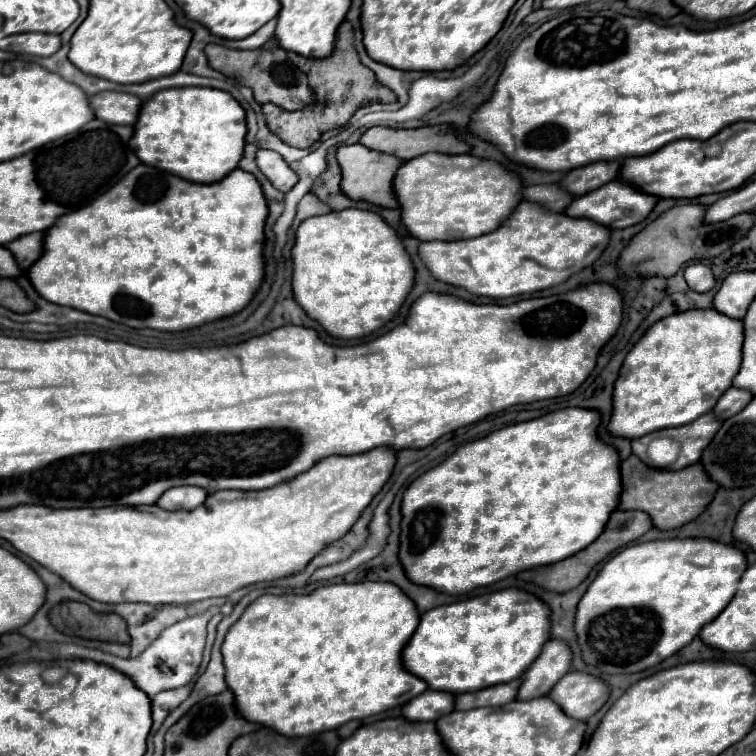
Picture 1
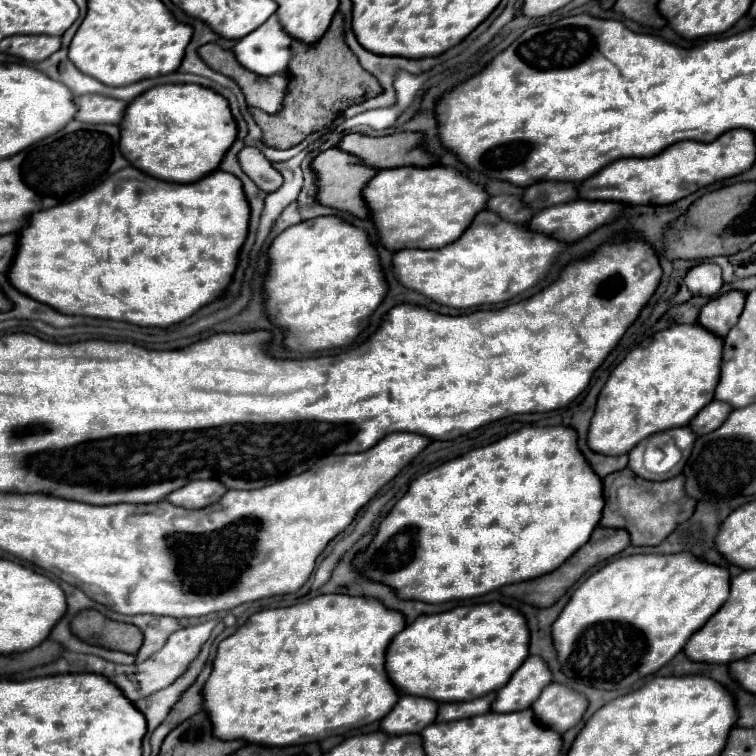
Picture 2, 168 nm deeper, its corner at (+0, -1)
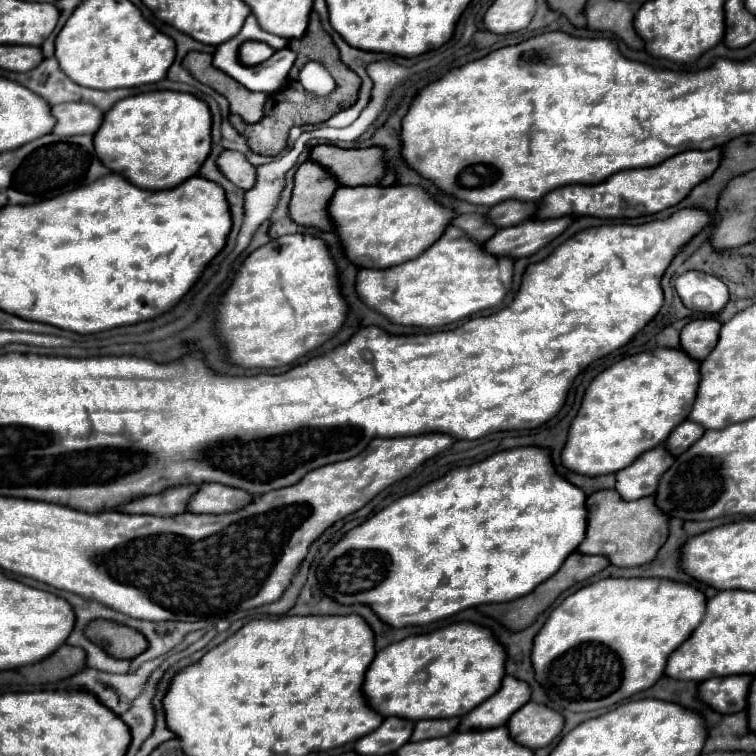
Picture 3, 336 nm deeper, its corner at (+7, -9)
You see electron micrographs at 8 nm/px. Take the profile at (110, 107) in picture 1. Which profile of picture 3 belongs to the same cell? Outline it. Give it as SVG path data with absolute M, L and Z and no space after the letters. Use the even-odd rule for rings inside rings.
M85 102L57 104L51 108L51 112L57 118L53 132L59 136L95 134L103 122L103 112L93 104L85 104Z

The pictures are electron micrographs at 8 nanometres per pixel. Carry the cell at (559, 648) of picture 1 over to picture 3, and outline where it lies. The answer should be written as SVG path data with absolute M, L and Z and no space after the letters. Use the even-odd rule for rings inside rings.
M505 676L503 686L499 688L497 694L493 694L483 704L473 708L467 716L463 716L459 730L481 730L503 726L529 700L531 700L531 686L515 676Z

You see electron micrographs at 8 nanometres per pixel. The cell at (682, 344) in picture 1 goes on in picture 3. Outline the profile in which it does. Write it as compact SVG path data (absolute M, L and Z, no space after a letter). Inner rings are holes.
M651 348L619 360L617 364L603 370L589 384L581 410L571 424L569 440L563 448L563 464L579 474L599 476L617 472L629 466L639 454L655 448L665 442L667 436L687 420L689 408L693 406L693 396L697 394L697 364L699 360L691 358L683 348Z

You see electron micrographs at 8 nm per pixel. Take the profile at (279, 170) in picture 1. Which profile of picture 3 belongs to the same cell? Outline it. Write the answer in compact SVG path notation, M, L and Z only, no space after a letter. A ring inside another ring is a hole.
M223 150L221 156L217 158L219 170L225 174L225 178L229 178L235 186L247 190L253 188L253 184L257 182L257 172L255 166L249 164L249 160L245 158L245 154L235 152L235 150Z

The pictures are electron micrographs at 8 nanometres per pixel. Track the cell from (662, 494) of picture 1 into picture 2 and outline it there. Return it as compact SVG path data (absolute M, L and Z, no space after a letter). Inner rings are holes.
M624 468L602 480L604 484L604 516L600 520L602 528L624 528L630 534L634 546L658 546L678 524L686 522L696 506L684 492L684 476L676 476L664 482L646 482Z

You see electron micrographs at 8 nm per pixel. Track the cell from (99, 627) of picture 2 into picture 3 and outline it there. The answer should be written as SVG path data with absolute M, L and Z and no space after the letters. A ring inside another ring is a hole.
M93 620L85 628L85 636L103 648L109 656L131 660L147 650L147 640L141 632L131 630L127 626L109 622L109 620Z

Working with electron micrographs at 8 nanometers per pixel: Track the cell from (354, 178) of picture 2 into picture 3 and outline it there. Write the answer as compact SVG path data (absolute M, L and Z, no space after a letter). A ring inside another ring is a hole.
M311 160L303 162L295 172L295 188L289 204L291 218L301 226L333 230L335 224L327 208L339 186L331 172Z

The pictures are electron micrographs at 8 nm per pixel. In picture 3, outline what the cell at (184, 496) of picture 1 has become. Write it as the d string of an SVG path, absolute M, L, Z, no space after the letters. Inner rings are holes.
M201 484L201 488L189 498L187 512L191 514L225 514L247 506L253 500L251 494L227 488L221 484Z

